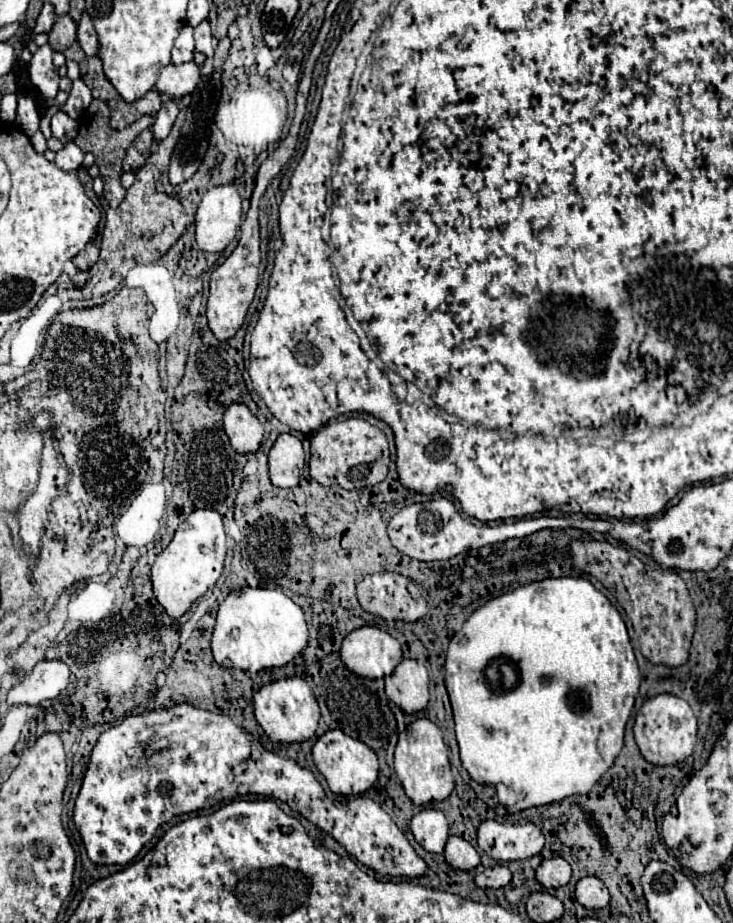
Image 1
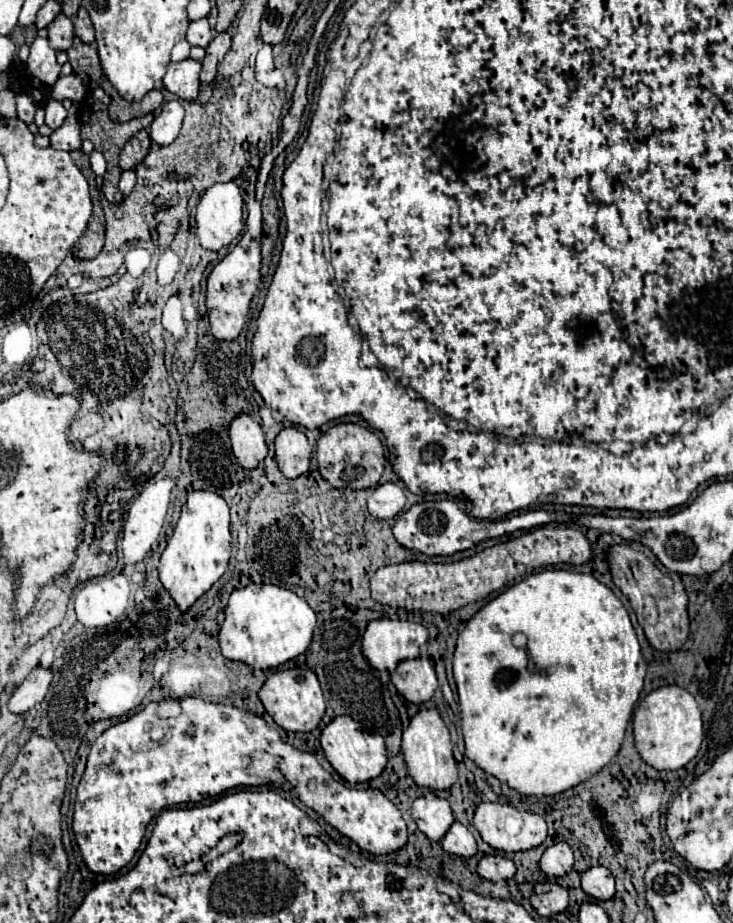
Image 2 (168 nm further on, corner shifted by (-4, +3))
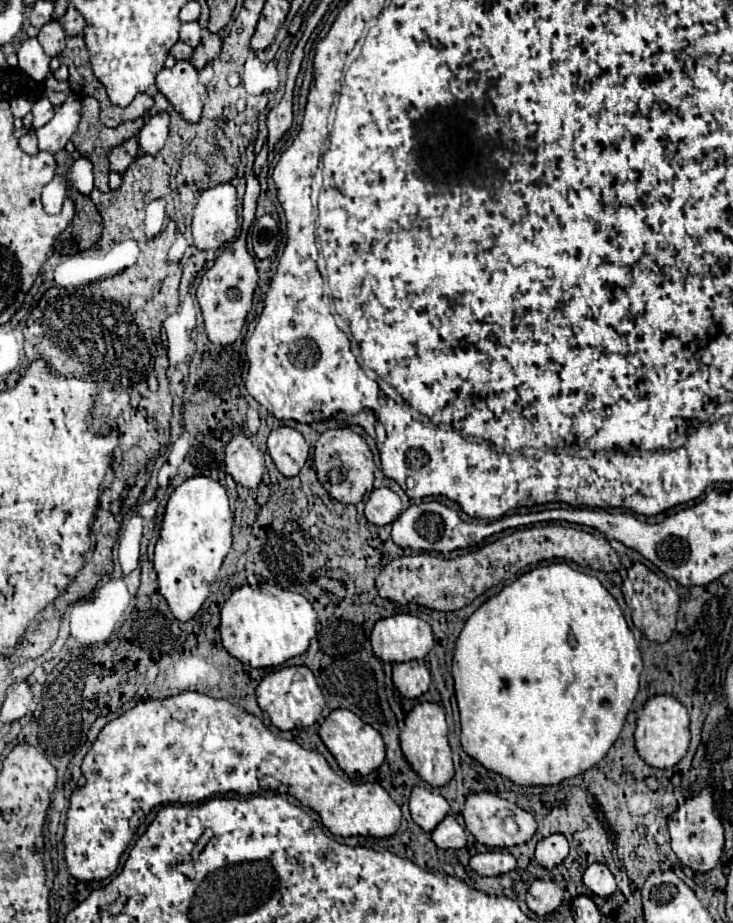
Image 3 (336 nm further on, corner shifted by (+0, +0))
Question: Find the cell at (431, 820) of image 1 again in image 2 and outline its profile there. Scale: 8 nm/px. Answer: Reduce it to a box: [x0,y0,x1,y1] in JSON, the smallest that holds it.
[412,794,454,840]

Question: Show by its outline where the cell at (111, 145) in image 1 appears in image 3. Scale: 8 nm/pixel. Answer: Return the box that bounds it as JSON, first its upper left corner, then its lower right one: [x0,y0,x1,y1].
[72,97,144,193]

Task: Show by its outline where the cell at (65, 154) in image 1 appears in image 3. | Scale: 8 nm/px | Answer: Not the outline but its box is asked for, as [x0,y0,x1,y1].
[36,95,80,153]

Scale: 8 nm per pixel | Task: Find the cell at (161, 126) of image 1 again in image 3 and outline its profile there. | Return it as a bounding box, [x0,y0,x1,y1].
[138,111,170,153]

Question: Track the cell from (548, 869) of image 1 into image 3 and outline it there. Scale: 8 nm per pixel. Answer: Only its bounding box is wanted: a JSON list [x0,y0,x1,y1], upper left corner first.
[536,833,568,869]

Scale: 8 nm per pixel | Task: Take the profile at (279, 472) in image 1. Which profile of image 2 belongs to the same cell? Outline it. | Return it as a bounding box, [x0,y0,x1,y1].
[274,426,312,478]

